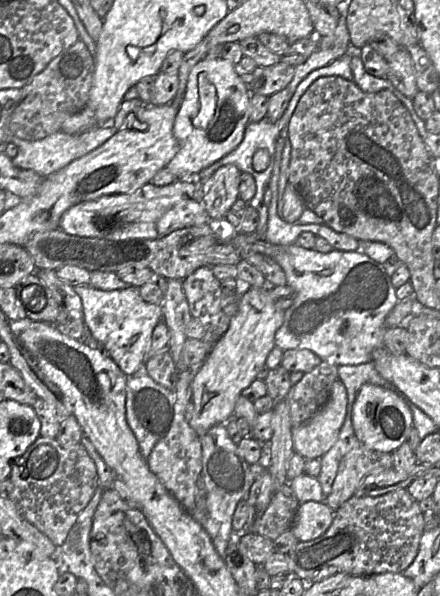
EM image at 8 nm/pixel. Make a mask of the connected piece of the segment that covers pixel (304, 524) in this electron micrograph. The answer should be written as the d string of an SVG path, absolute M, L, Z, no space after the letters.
M326 502L301 503L291 531L299 541L311 541L322 536L333 522L335 509Z

